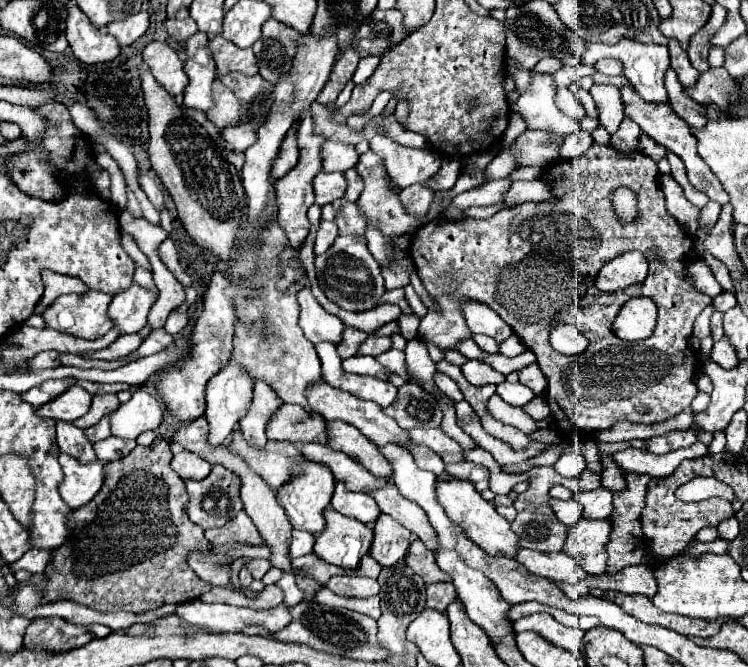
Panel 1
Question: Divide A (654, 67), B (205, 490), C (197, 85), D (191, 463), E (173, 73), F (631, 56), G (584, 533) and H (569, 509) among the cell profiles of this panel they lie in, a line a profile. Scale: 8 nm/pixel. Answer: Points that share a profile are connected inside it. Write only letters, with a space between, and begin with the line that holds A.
A F
B
C
D
E
G
H

